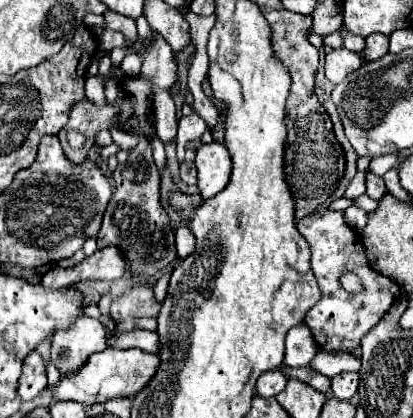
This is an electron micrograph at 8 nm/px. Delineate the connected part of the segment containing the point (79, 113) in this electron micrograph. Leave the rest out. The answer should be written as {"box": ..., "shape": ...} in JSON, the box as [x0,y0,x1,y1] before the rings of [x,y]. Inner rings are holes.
{"box":[57,76,153,164],"shape":[[[131,76],[131,80],[125,80],[123,84],[119,84],[119,94],[115,98],[115,102],[105,102],[105,106],[95,106],[93,102],[89,102],[87,98],[79,100],[77,104],[73,104],[71,108],[71,114],[69,114],[69,122],[65,124],[65,128],[57,134],[57,138],[61,140],[61,146],[63,146],[63,152],[65,152],[65,158],[71,162],[71,164],[83,164],[83,160],[87,158],[89,150],[93,148],[95,144],[95,134],[101,132],[101,130],[121,130],[121,132],[127,132],[127,134],[139,134],[143,136],[145,140],[151,140],[153,136],[153,126],[151,126],[151,120],[149,116],[153,114],[153,84],[149,80],[145,80],[145,76]],[[71,128],[77,128],[81,130],[85,136],[87,136],[87,144],[83,150],[73,150],[67,142],[67,130]]]}

